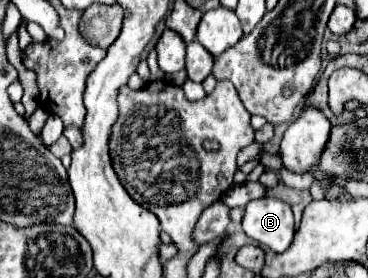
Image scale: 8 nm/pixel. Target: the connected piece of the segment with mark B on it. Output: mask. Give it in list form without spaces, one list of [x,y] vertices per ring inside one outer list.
[[[277,198],[249,202],[243,216],[243,232],[273,252],[285,252],[295,236],[291,206]]]

